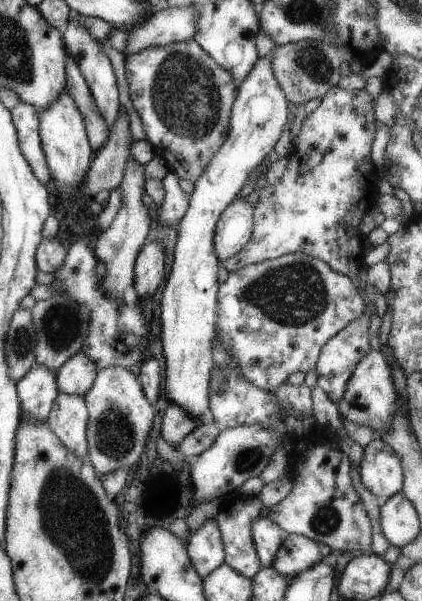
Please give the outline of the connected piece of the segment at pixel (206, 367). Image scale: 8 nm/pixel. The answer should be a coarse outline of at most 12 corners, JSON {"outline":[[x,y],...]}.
{"outline":[[272,56],[237,87],[162,293],[164,387],[211,419],[214,234],[291,116]]}

